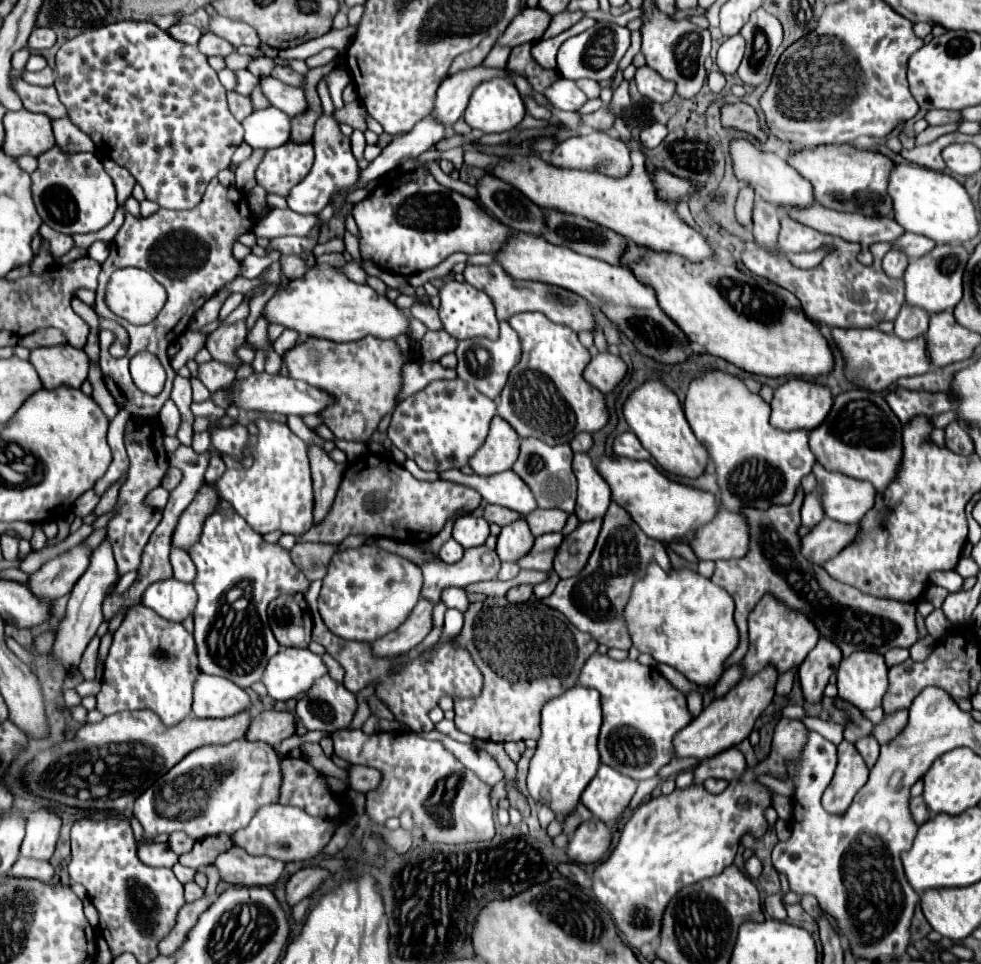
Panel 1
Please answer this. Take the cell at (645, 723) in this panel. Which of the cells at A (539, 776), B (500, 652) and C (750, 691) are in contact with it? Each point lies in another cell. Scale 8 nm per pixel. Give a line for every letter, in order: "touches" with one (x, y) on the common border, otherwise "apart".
A: touches (601, 716)
B: touches (583, 665)
C: touches (676, 733)

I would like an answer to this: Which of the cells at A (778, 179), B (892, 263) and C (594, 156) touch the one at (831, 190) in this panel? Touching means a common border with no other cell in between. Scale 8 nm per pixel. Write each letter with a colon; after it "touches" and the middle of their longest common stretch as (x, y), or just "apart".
A: touches (802, 176)
B: apart
C: apart

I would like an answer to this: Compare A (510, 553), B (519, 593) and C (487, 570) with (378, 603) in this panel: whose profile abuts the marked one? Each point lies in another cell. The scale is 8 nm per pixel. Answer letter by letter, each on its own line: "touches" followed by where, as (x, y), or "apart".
A: apart
B: apart
C: touches (423, 580)

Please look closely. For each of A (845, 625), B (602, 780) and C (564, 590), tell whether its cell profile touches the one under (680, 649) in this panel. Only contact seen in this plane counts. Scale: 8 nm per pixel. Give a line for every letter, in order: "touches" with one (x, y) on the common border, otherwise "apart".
A: touches (734, 616)
B: apart
C: touches (630, 592)

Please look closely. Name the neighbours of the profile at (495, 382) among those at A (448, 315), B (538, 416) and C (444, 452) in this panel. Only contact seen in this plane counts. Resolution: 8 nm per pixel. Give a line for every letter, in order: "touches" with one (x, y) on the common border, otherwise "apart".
A: touches (485, 337)
B: touches (520, 356)
C: touches (476, 388)

